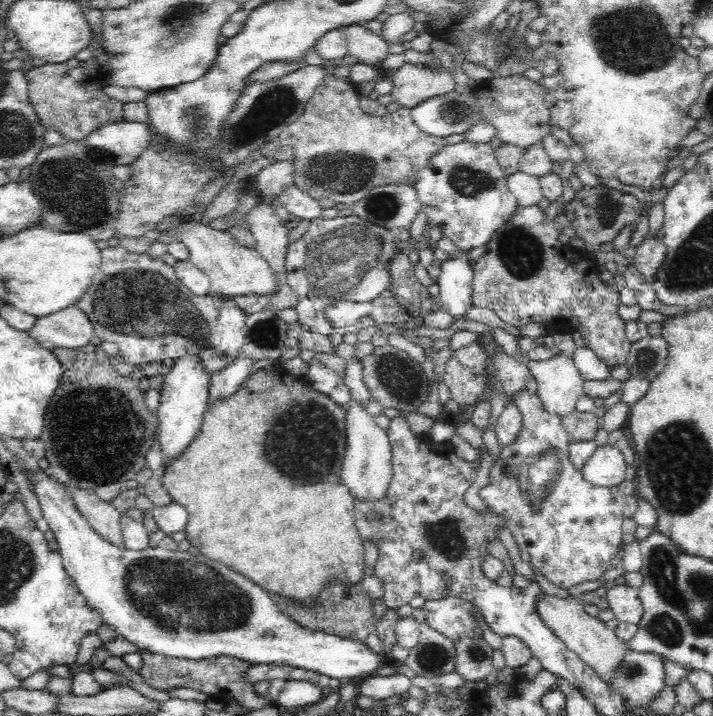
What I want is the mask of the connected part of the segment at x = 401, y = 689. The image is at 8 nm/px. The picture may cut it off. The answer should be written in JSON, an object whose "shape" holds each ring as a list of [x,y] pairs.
{"shape":[[[394,674],[393,676],[370,675],[358,681],[360,695],[370,696],[374,700],[388,698],[403,694],[412,686],[411,680],[404,674]]]}

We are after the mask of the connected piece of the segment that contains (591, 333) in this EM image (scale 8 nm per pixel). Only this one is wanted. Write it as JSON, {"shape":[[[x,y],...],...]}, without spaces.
{"shape":[[[518,204],[509,222],[502,224],[488,243],[467,252],[467,260],[474,272],[471,306],[475,310],[488,308],[503,322],[517,328],[538,322],[544,324],[550,334],[580,332],[585,346],[591,348],[606,366],[624,365],[631,342],[626,336],[625,320],[617,313],[617,304],[621,302],[620,290],[614,282],[607,284],[606,280],[602,280],[603,272],[596,262],[586,264],[586,252],[578,252],[577,247],[568,246],[559,234],[559,224],[546,218],[544,212],[537,205],[525,208]]]}

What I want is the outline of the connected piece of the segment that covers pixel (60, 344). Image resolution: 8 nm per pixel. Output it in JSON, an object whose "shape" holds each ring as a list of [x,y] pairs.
{"shape":[[[76,305],[37,317],[28,331],[30,336],[44,348],[75,349],[90,343],[95,336],[89,316]]]}

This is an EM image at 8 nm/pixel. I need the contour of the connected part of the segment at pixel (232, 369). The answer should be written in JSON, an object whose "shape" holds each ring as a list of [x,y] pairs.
{"shape":[[[239,354],[233,363],[227,364],[221,371],[213,372],[209,386],[209,406],[230,398],[249,377],[252,366],[254,360]]]}

